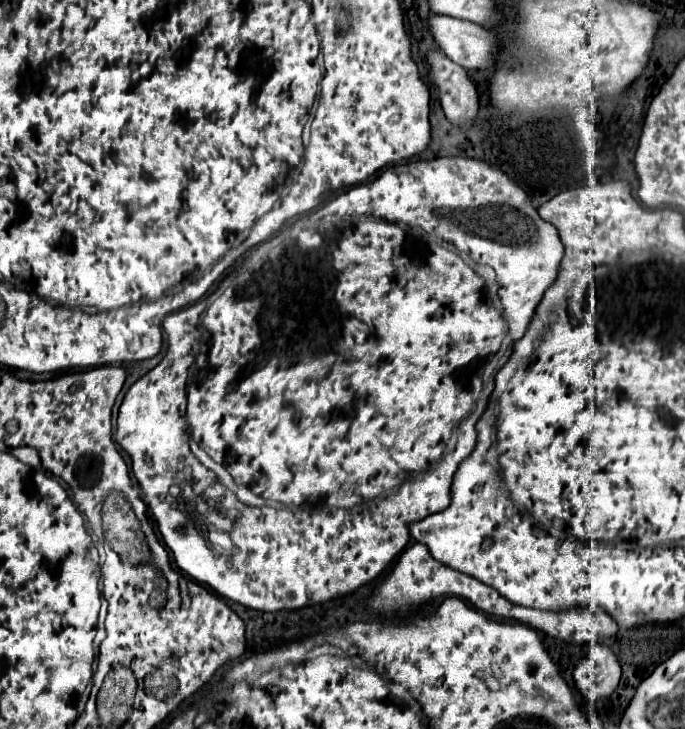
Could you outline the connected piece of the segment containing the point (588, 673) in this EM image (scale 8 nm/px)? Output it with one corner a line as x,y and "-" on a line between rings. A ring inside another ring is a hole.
590,646
574,668
578,690
588,702
610,696
620,682
620,664
608,646

